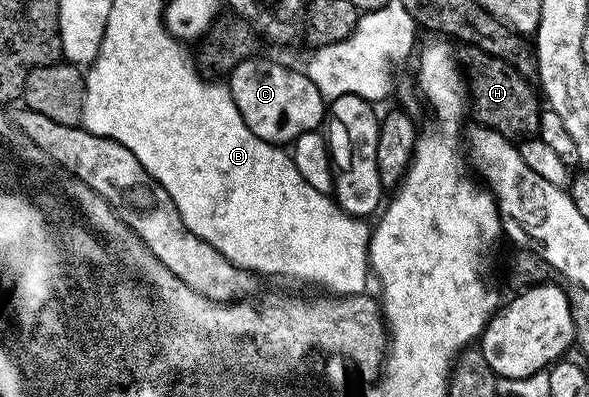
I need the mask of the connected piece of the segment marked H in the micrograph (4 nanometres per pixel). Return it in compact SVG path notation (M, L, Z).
M465 45L460 49L462 51L459 51L459 66L467 84L467 99L471 104L471 115L477 118L474 120L480 126L497 131L506 137L525 137L536 132L543 107L534 84L524 79L507 61L479 47Z

